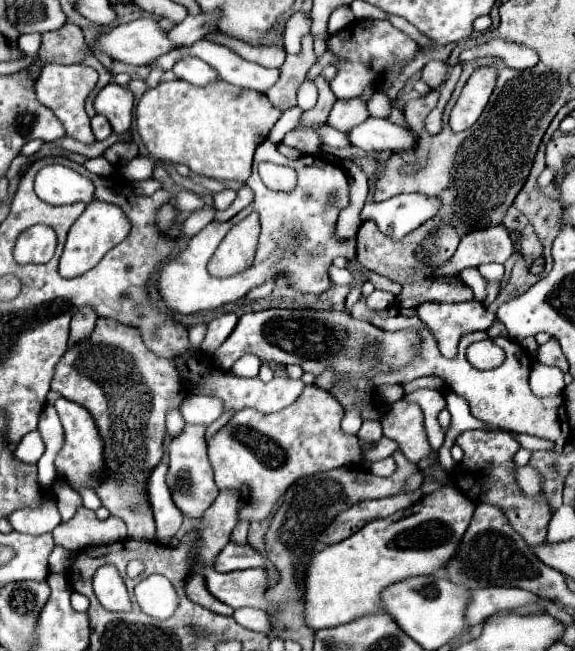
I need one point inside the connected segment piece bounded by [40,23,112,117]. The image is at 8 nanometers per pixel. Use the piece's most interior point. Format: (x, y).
(66, 45)

